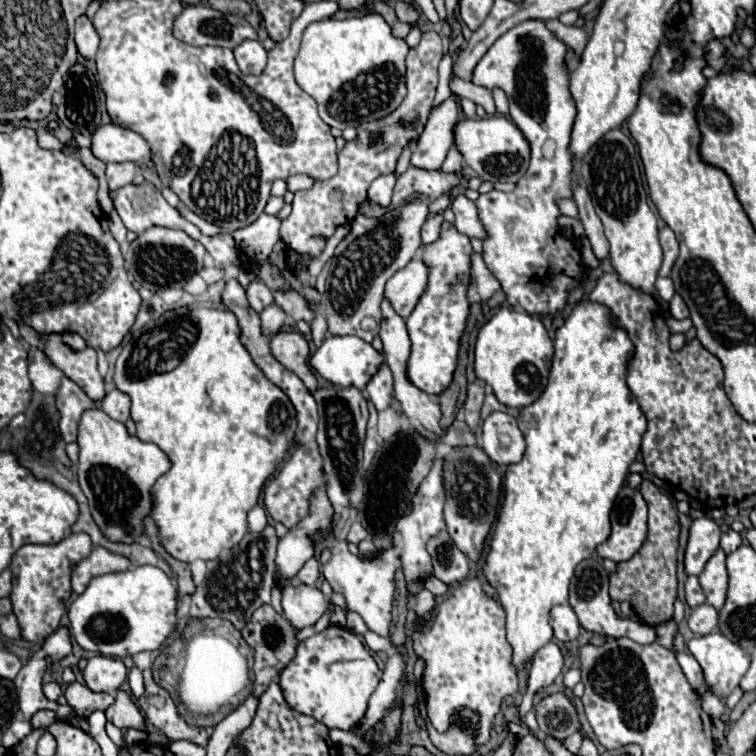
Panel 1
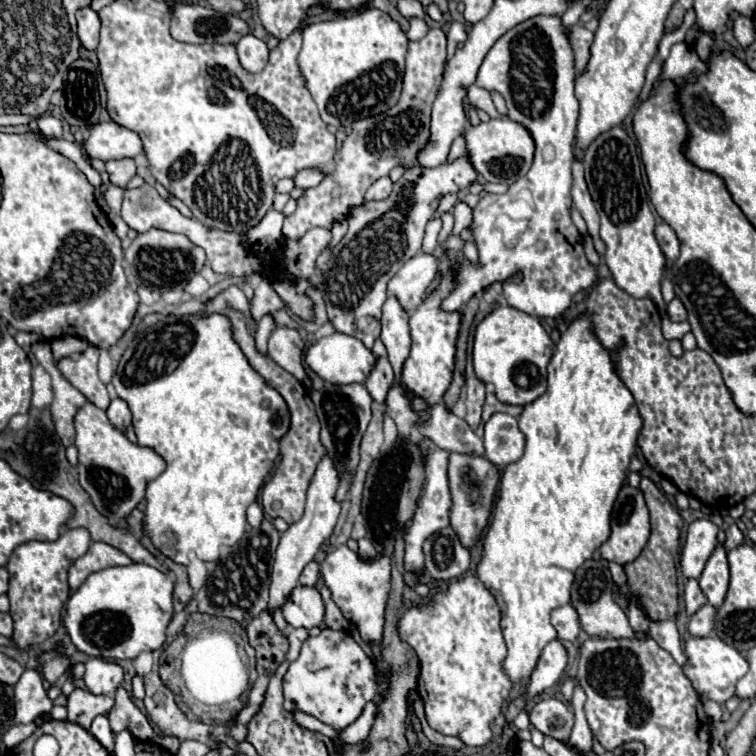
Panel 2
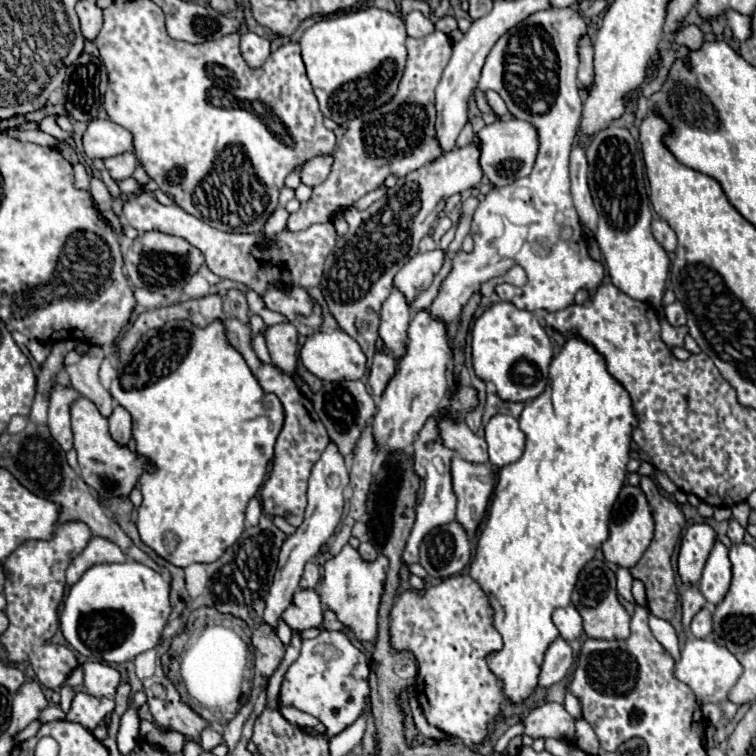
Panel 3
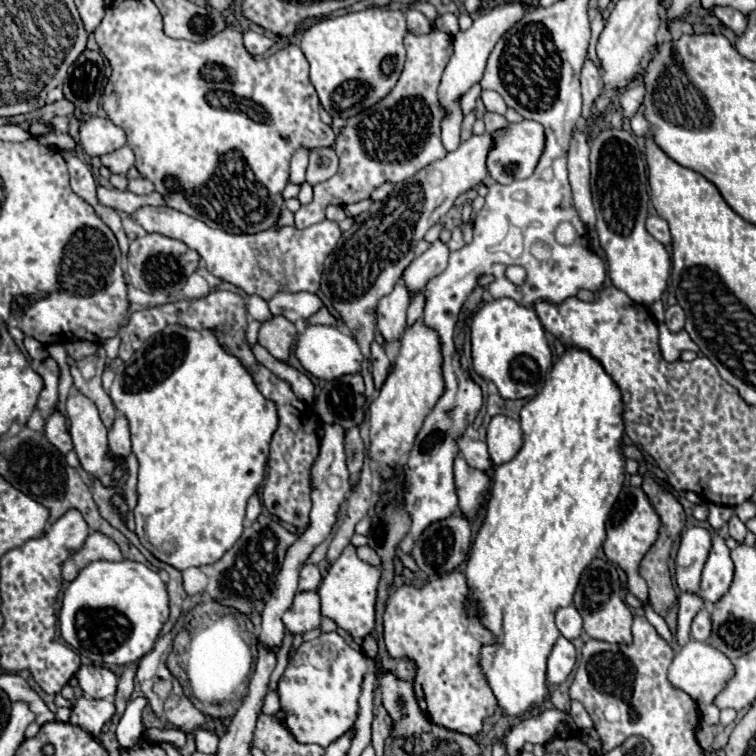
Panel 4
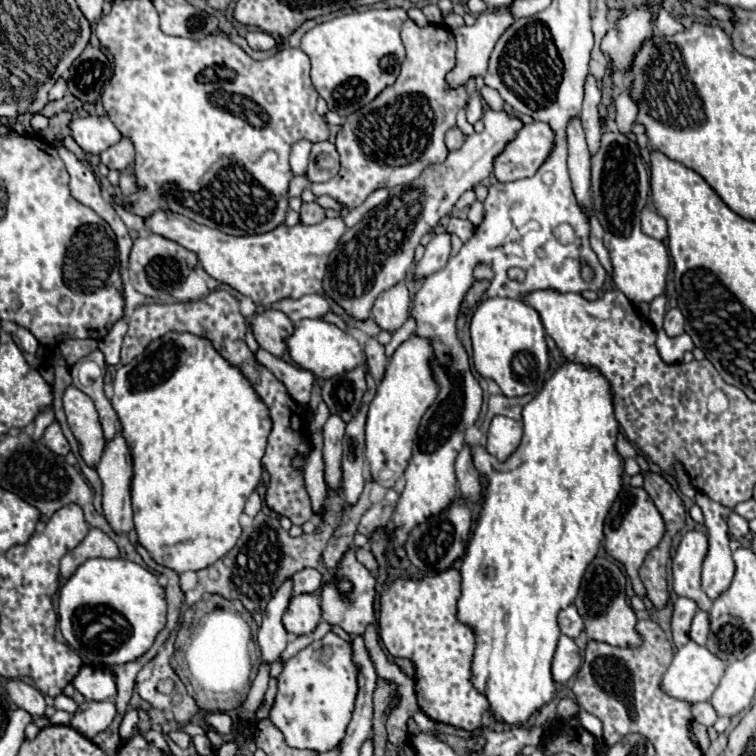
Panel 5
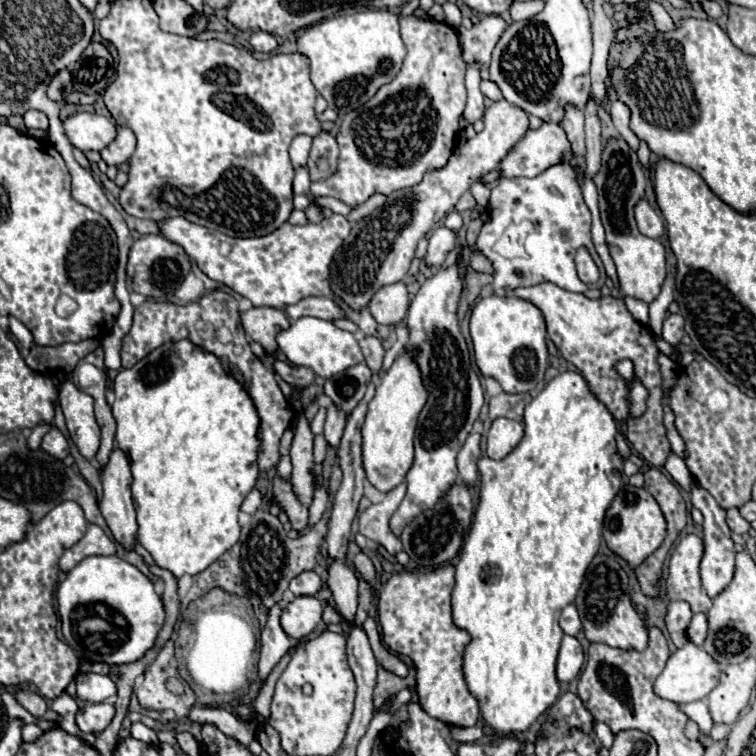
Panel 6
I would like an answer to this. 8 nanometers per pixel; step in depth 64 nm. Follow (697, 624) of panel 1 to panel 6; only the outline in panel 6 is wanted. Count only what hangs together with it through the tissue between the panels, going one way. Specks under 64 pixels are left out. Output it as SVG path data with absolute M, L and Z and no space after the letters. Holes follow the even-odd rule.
M694 614L692 616L692 622L686 630L690 642L694 642L696 646L702 646L704 638L706 638L706 630L708 630L708 624L706 624L706 614Z

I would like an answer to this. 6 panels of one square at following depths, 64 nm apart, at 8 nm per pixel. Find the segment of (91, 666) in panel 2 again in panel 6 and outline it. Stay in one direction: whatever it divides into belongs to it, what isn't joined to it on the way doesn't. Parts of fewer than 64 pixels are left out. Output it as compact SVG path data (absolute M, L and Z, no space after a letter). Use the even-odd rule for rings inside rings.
M92 672L78 674L76 682L78 682L76 696L86 702L96 702L96 704L106 702L110 696L116 694L116 684L102 674L92 674Z

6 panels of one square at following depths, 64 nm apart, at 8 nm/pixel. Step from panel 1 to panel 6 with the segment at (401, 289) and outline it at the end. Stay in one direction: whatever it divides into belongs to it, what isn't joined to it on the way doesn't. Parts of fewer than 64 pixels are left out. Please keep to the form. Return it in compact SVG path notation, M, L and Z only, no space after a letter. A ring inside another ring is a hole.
M438 226L430 240L428 240L428 252L426 252L426 264L428 266L440 266L450 250L454 250L458 240L458 234L446 226Z

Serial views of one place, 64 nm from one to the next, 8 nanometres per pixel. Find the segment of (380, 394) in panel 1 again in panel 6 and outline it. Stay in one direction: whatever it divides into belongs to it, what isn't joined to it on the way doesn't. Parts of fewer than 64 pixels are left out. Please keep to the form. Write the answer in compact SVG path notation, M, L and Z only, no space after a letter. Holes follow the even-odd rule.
M366 336L360 340L360 348L362 348L362 354L366 358L366 364L370 366L370 370L376 374L380 372L380 366L382 366L382 356L384 356L384 348L382 348L382 342L374 336Z

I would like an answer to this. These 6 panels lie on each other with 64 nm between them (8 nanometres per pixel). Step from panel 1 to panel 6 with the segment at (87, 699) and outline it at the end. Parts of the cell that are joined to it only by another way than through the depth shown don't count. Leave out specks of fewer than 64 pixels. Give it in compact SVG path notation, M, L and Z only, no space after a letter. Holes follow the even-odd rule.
M108 702L88 704L78 710L76 724L82 732L100 732L110 724L112 716L114 716L114 706Z

